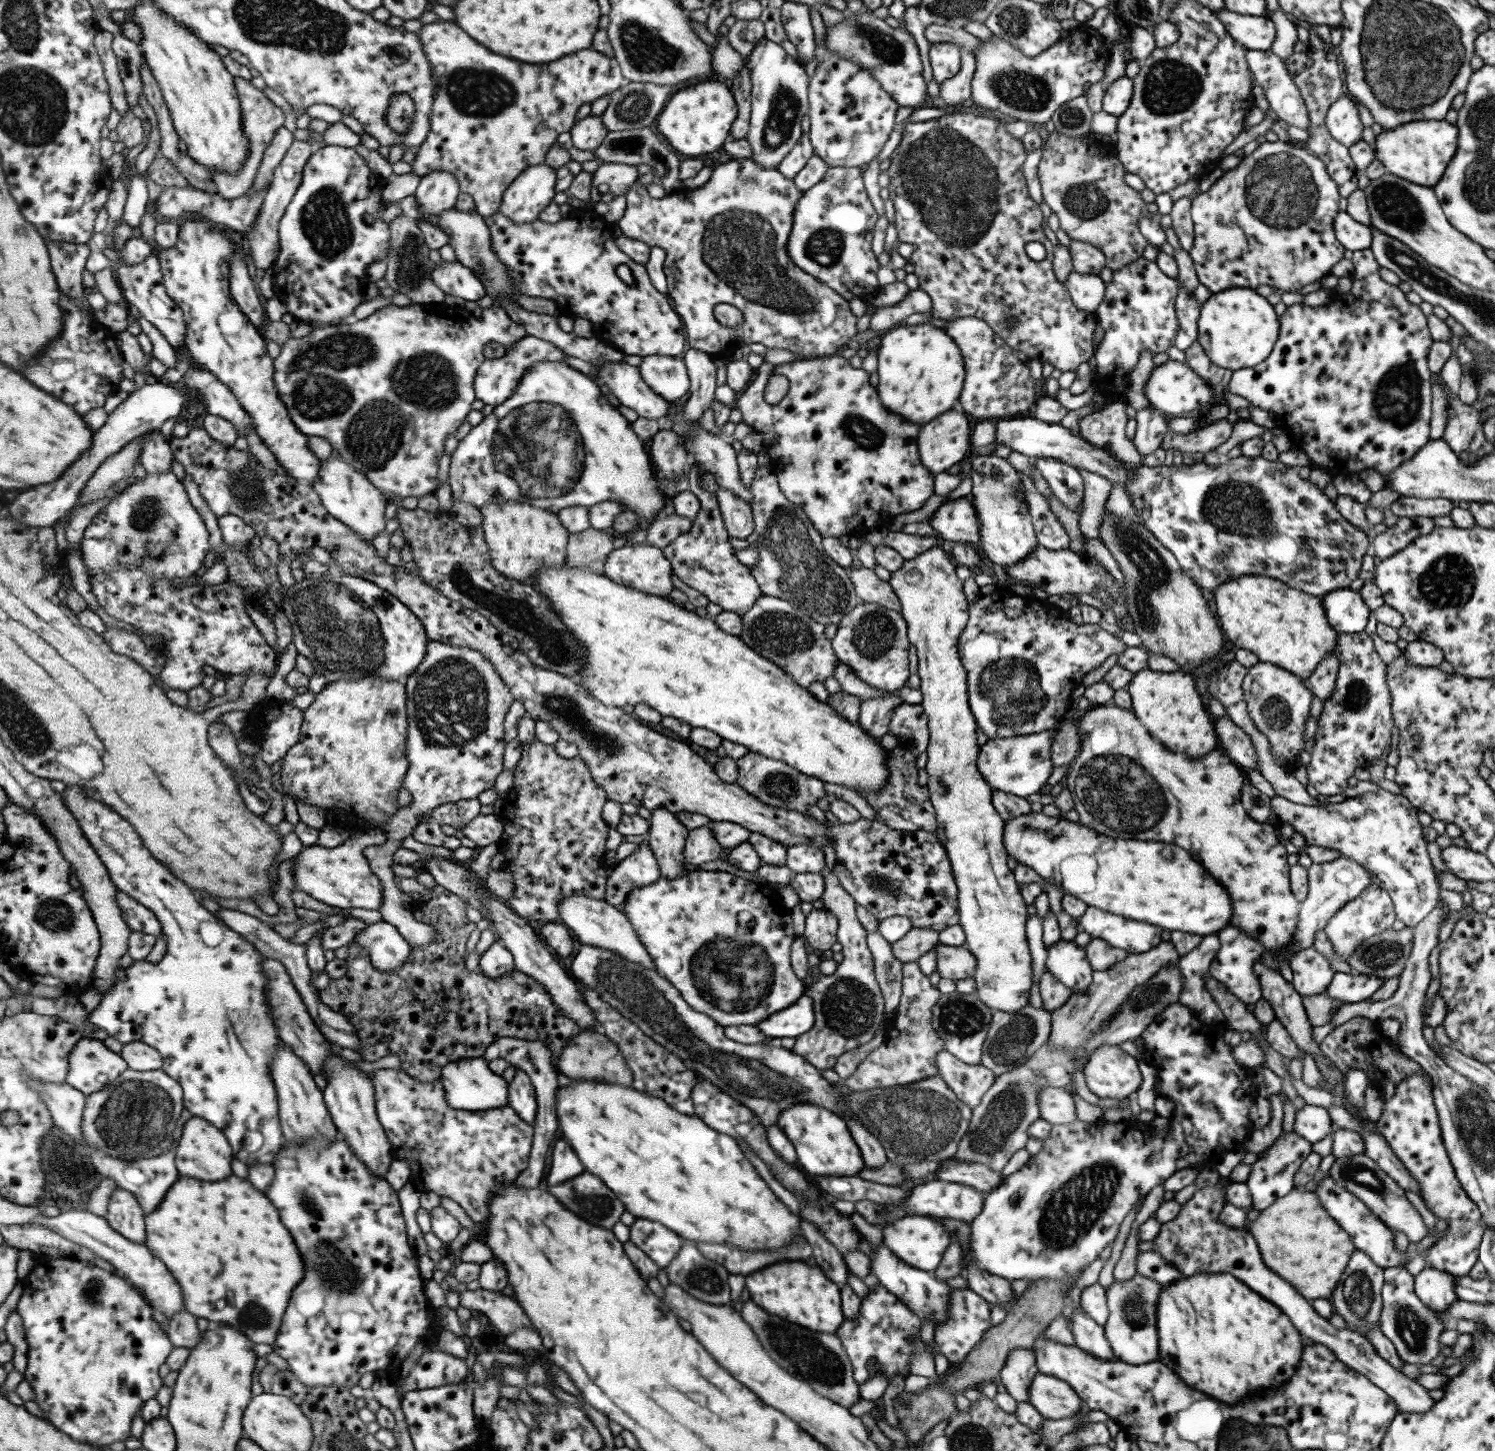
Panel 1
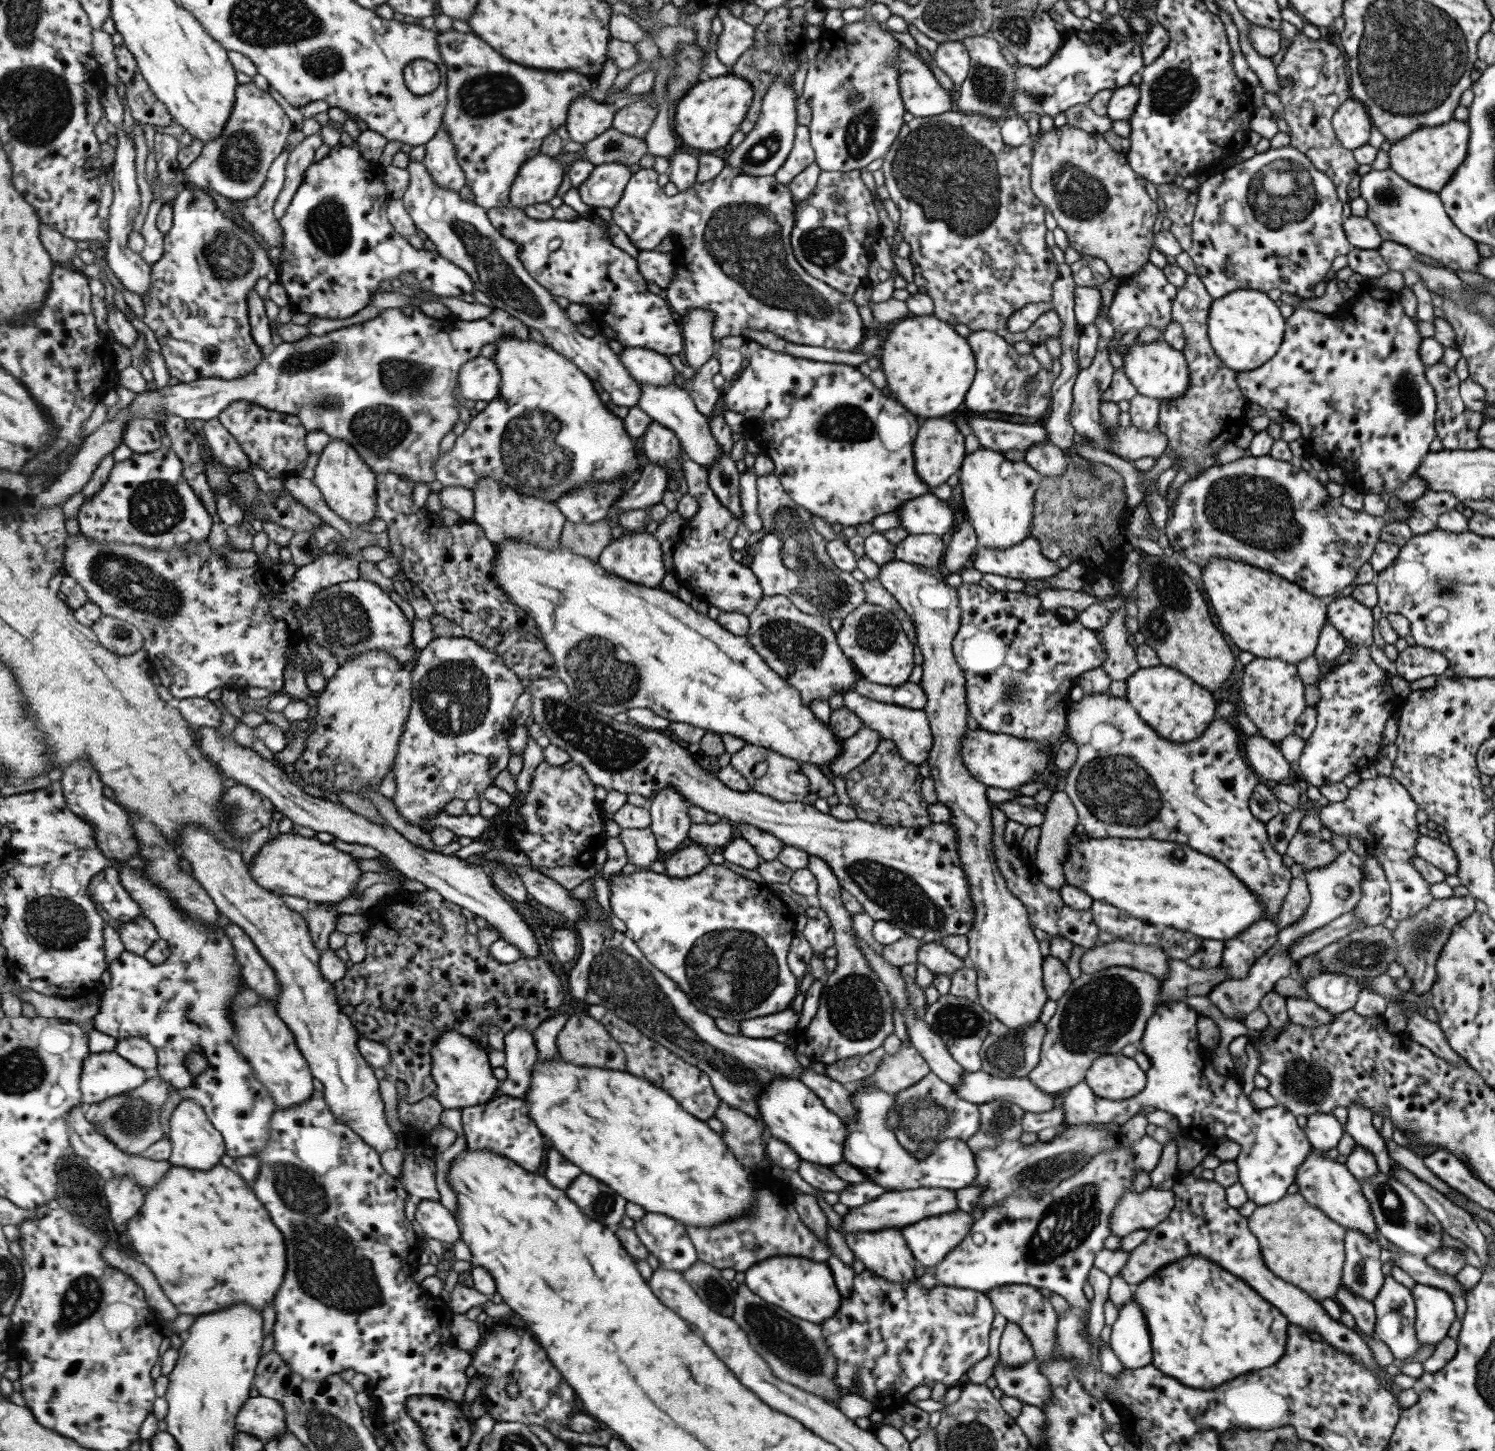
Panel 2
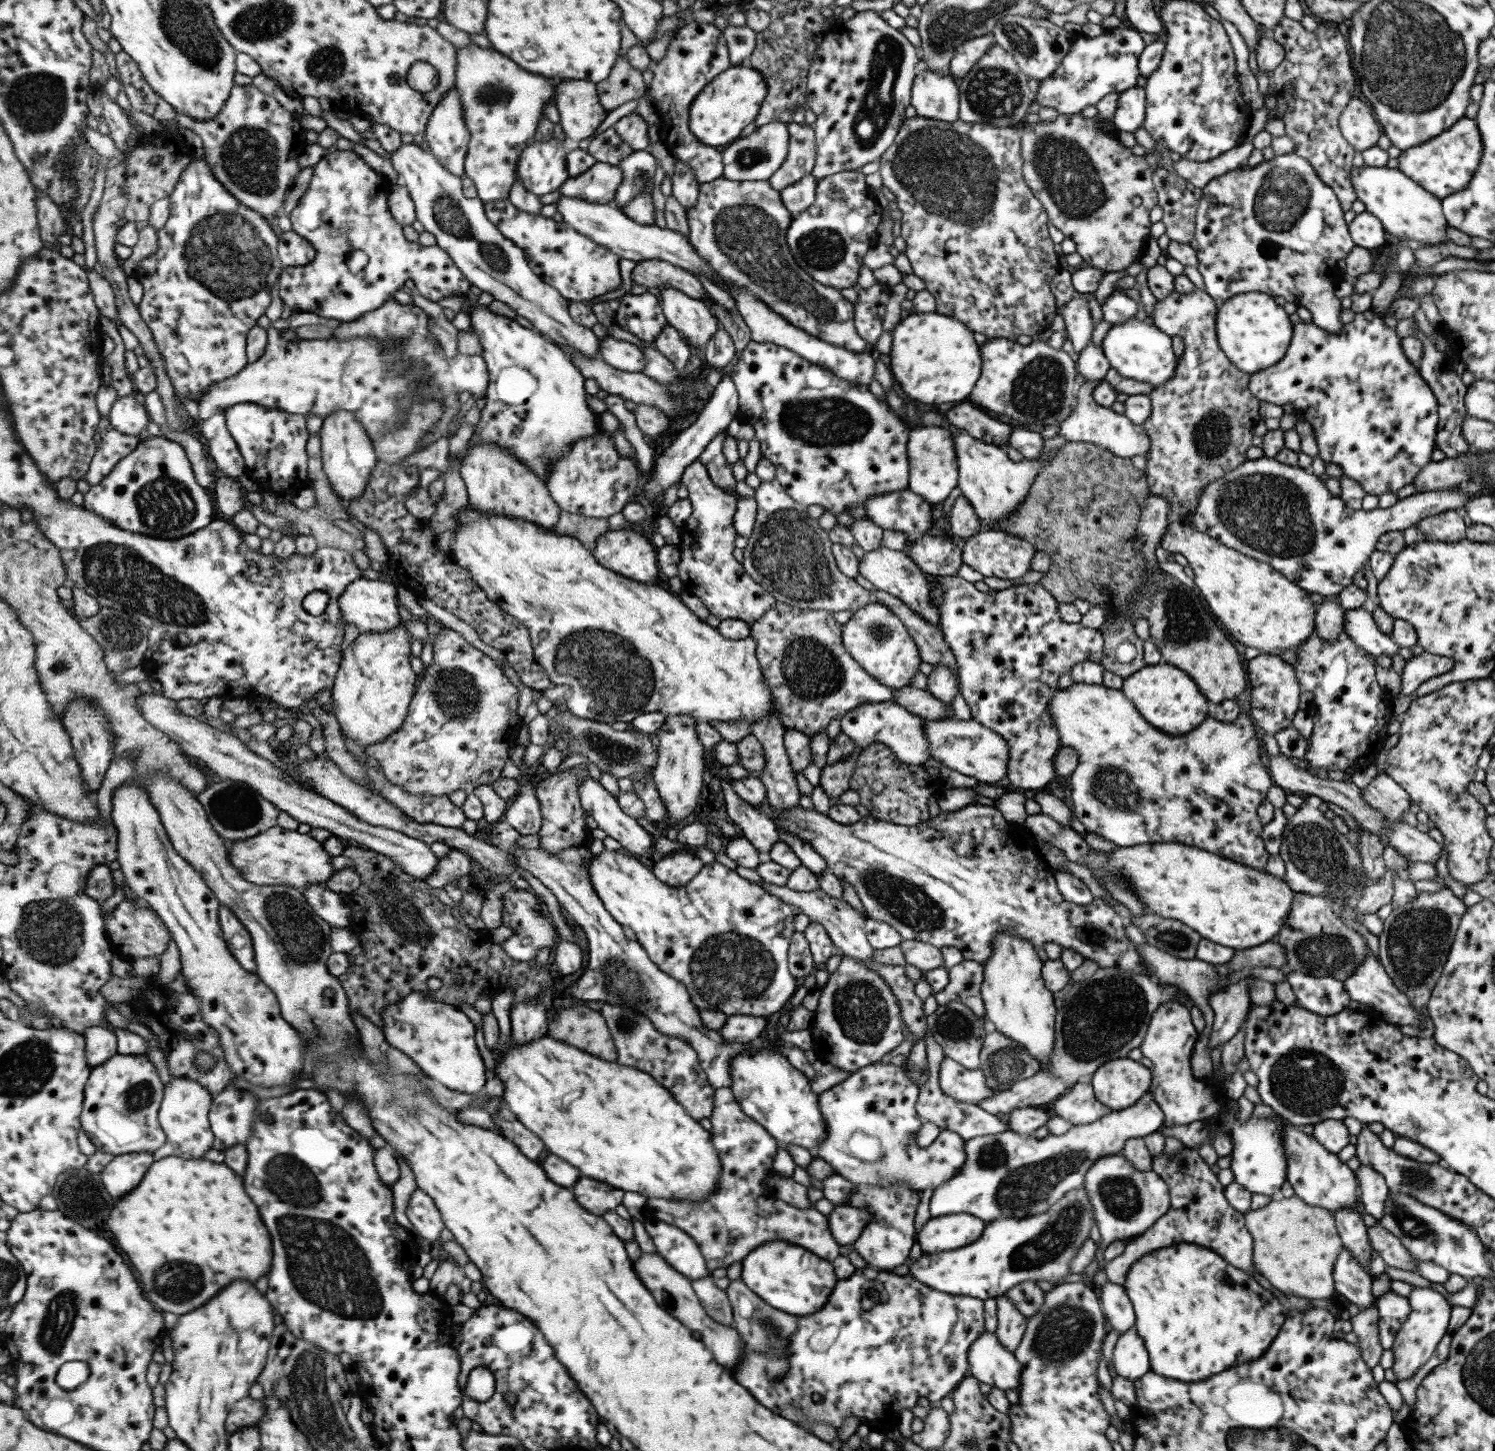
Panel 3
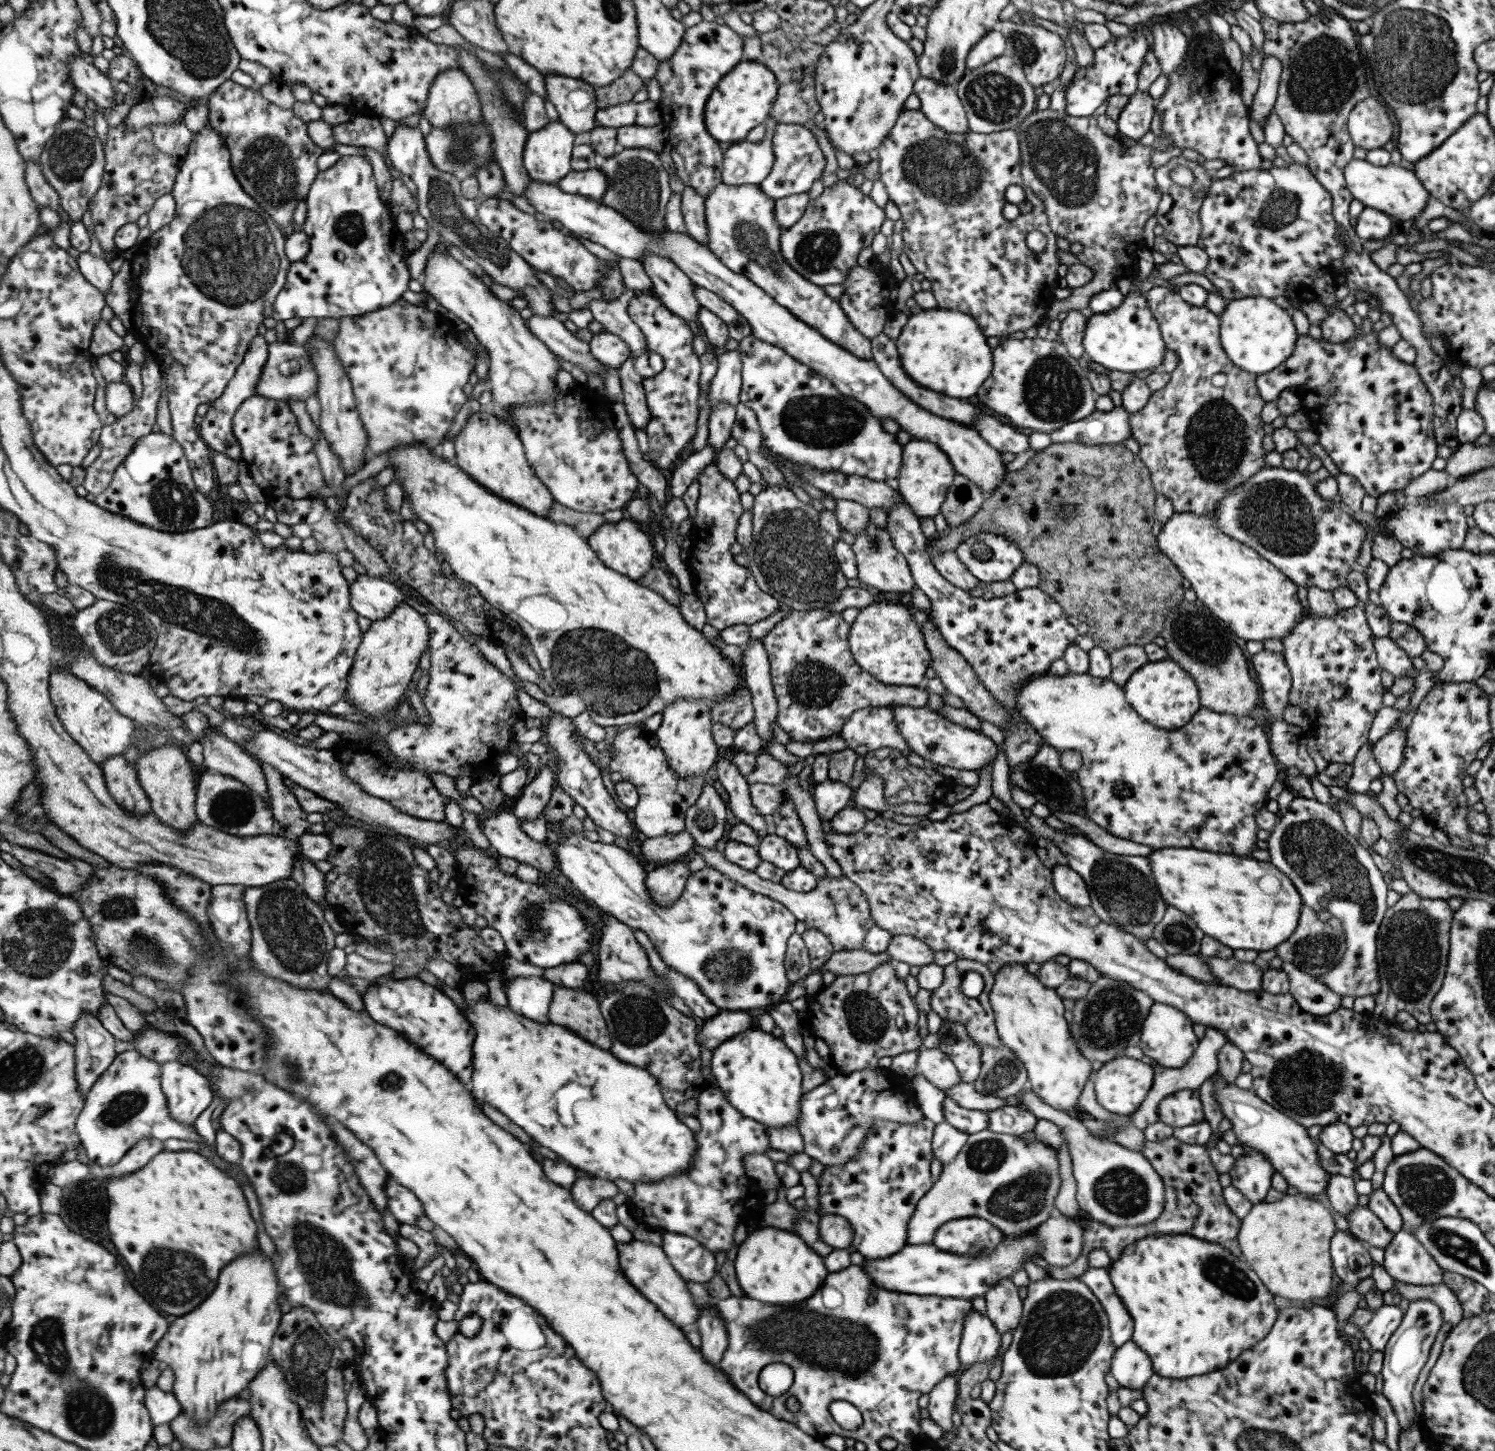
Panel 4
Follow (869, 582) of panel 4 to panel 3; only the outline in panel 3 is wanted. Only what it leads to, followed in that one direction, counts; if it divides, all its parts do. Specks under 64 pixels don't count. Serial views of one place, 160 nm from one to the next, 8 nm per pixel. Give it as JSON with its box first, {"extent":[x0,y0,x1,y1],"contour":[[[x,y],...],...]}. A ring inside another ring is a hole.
{"extent":[858,546,940,627],"contour":[[[883,546],[877,550],[869,551],[862,556],[858,563],[858,574],[871,582],[877,590],[885,591],[901,600],[905,606],[918,614],[927,624],[939,627],[940,610],[938,602],[929,598],[929,591],[934,582],[930,577],[926,577],[917,565],[913,564],[904,551],[889,550]]]}

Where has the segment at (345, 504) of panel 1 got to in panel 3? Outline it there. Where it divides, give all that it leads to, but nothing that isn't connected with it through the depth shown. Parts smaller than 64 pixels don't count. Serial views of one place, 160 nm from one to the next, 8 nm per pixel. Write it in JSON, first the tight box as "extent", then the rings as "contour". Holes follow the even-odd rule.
{"extent":[320,411,379,501],"contour":[[[337,411],[324,420],[320,436],[324,470],[329,476],[333,491],[347,501],[361,498],[379,461],[373,440],[369,437],[369,432],[365,431],[365,424],[351,411]]]}

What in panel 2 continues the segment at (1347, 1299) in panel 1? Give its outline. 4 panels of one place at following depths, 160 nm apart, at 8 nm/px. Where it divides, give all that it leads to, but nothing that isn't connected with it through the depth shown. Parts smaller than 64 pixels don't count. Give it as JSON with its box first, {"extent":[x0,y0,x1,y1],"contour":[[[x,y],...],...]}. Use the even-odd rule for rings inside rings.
{"extent":[1340,1229,1384,1302],"contour":[[[1344,1229],[1344,1261],[1340,1284],[1369,1302],[1375,1298],[1384,1279],[1379,1250],[1375,1239],[1358,1230]]]}

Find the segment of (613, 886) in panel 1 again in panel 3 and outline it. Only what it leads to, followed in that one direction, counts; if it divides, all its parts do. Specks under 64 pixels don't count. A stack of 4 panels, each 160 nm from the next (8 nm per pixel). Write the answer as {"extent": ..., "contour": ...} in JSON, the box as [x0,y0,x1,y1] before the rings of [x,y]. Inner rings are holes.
{"extent":[579,776,654,861],"contour":[[[589,776],[582,778],[579,795],[580,805],[584,806],[586,815],[595,820],[597,828],[601,828],[609,838],[616,840],[633,857],[646,861],[650,860],[654,843],[652,836],[637,823],[636,819],[629,817],[620,809],[620,806],[617,806],[618,802],[615,802],[615,797],[611,796],[609,792],[605,792],[597,784],[597,781],[593,781]]]}

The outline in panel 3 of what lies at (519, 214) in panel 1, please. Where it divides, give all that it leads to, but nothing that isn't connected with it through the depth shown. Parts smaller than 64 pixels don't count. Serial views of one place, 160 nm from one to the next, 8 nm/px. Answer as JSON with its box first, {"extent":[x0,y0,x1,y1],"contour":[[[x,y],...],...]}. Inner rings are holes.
{"extent":[518,137,570,196],"contour":[[[553,137],[547,142],[535,141],[524,150],[518,176],[527,190],[539,196],[561,190],[570,177],[565,145]]]}

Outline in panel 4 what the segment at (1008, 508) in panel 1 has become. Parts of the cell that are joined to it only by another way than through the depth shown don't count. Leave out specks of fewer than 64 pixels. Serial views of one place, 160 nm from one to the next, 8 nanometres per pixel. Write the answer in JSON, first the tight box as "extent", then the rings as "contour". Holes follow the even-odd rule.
{"extent":[524,180,1006,496],"contour":[[[532,180],[524,196],[536,212],[547,216],[548,220],[559,221],[573,235],[604,246],[617,256],[639,261],[642,254],[650,252],[668,258],[693,284],[710,290],[729,303],[747,321],[751,335],[755,338],[777,346],[791,358],[806,364],[814,373],[827,378],[841,394],[860,402],[865,410],[869,410],[869,415],[873,415],[880,423],[883,419],[890,419],[898,425],[899,430],[909,433],[911,440],[935,444],[947,456],[955,473],[977,485],[983,496],[991,495],[1006,476],[1002,454],[991,449],[985,440],[977,436],[975,430],[935,416],[913,403],[881,374],[872,359],[863,360],[823,338],[813,327],[807,326],[785,307],[779,306],[746,276],[725,268],[709,249],[699,244],[690,234],[669,229],[660,233],[646,233],[603,202],[569,194],[558,183]]]}

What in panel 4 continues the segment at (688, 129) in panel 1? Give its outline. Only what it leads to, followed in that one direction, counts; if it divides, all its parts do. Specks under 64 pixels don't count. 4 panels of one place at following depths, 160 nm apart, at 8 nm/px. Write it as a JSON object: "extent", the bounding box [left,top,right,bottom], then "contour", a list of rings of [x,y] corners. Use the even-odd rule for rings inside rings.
{"extent":[702,60,776,146],"contour":[[[759,60],[739,61],[727,74],[720,77],[708,94],[702,112],[705,130],[723,146],[743,140],[749,130],[768,118],[776,90],[775,75]]]}

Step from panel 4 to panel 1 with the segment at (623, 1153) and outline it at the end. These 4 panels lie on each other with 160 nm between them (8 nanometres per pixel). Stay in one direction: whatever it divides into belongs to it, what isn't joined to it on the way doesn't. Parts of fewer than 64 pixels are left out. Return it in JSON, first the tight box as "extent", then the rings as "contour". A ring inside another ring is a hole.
{"extent":[557,1080,802,1252],"contour":[[[584,1080],[583,1082],[570,1081],[569,1086],[561,1086],[557,1093],[558,1115],[560,1130],[563,1136],[569,1140],[569,1146],[573,1148],[575,1156],[581,1161],[584,1171],[596,1175],[603,1180],[605,1186],[616,1194],[620,1202],[629,1208],[629,1212],[634,1217],[653,1220],[672,1230],[677,1236],[683,1238],[685,1242],[711,1242],[713,1244],[733,1244],[740,1250],[753,1250],[753,1252],[773,1252],[777,1248],[782,1248],[790,1244],[802,1234],[799,1215],[793,1214],[787,1209],[787,1206],[767,1187],[767,1184],[756,1174],[749,1160],[743,1155],[743,1152],[737,1147],[735,1139],[726,1134],[718,1133],[709,1128],[700,1118],[694,1114],[681,1114],[673,1107],[663,1102],[660,1098],[652,1094],[645,1094],[639,1090],[633,1090],[632,1087],[624,1086],[619,1083],[595,1082],[594,1080]]]}

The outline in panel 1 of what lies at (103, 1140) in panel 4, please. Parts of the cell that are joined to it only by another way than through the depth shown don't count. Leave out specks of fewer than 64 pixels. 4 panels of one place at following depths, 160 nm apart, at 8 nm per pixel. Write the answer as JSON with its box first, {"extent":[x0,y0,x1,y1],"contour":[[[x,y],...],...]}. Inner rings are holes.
{"extent":[67,1038,129,1095],"contour":[[[81,1038],[72,1050],[70,1061],[67,1082],[86,1095],[109,1086],[129,1068],[128,1062],[120,1054],[97,1038]]]}

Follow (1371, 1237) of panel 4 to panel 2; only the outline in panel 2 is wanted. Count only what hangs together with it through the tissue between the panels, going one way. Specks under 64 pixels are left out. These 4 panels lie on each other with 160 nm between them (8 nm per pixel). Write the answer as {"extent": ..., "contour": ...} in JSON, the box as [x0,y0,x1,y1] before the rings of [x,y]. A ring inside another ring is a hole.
{"extent":[1391,1253,1465,1296],"contour":[[[1391,1253],[1393,1259],[1393,1266],[1401,1267],[1410,1277],[1419,1284],[1426,1284],[1441,1290],[1453,1296],[1465,1294],[1465,1290],[1454,1276],[1449,1276],[1431,1268],[1423,1258],[1416,1258],[1415,1256],[1406,1253],[1398,1254]]]}

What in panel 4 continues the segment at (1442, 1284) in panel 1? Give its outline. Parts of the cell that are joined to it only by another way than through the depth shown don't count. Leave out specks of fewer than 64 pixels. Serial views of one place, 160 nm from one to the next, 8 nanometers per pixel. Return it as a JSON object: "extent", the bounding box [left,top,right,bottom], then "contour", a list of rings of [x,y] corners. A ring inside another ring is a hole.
{"extent":[1380,1300,1442,1435],"contour":[[[1410,1300],[1399,1326],[1387,1339],[1382,1350],[1383,1359],[1380,1374],[1383,1376],[1383,1386],[1381,1394],[1383,1394],[1383,1398],[1387,1398],[1387,1402],[1391,1404],[1391,1410],[1397,1416],[1397,1424],[1400,1428],[1399,1435],[1403,1434],[1410,1424],[1414,1423],[1415,1413],[1411,1392],[1441,1325],[1442,1318],[1439,1307],[1432,1300]]]}

